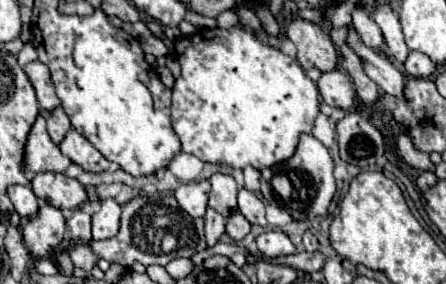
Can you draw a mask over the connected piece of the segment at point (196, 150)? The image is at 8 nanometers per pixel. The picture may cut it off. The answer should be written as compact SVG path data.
M235 25L233 29L203 29L197 31L191 37L181 37L175 43L175 53L177 53L177 61L181 65L181 77L175 81L173 87L173 103L171 103L171 123L173 129L181 141L181 151L191 153L195 157L199 157L205 163L225 163L233 169L245 169L247 165L255 167L255 169L265 169L271 165L277 165L279 161L287 161L287 157L291 157L291 153L295 153L295 145L299 141L301 133L311 133L313 125L315 125L315 117L319 115L319 91L315 87L315 83L305 75L303 67L289 55L283 55L279 49L273 49L271 45L261 43L247 27Z

